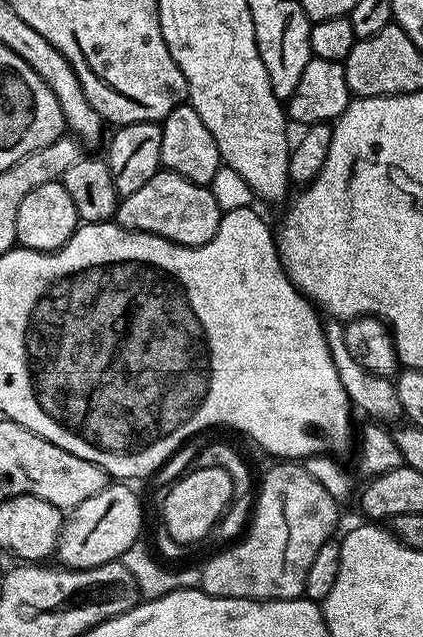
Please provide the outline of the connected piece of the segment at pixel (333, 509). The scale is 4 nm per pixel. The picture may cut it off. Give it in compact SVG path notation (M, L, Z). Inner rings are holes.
M275 463L275 466L268 471L263 477L263 486L259 489L259 502L255 505L255 518L251 521L251 530L247 533L244 541L236 543L232 549L227 549L224 553L219 553L207 566L202 566L203 582L201 588L203 592L213 595L214 597L247 597L250 601L293 601L303 597L303 588L305 587L305 575L309 575L309 566L313 564L313 559L317 555L317 551L321 551L321 547L326 541L332 540L335 524L339 521L339 509L335 498L329 495L329 491L325 491L325 487L321 487L321 483L317 483L317 479L313 479L313 475L309 475L309 471L299 463Z

